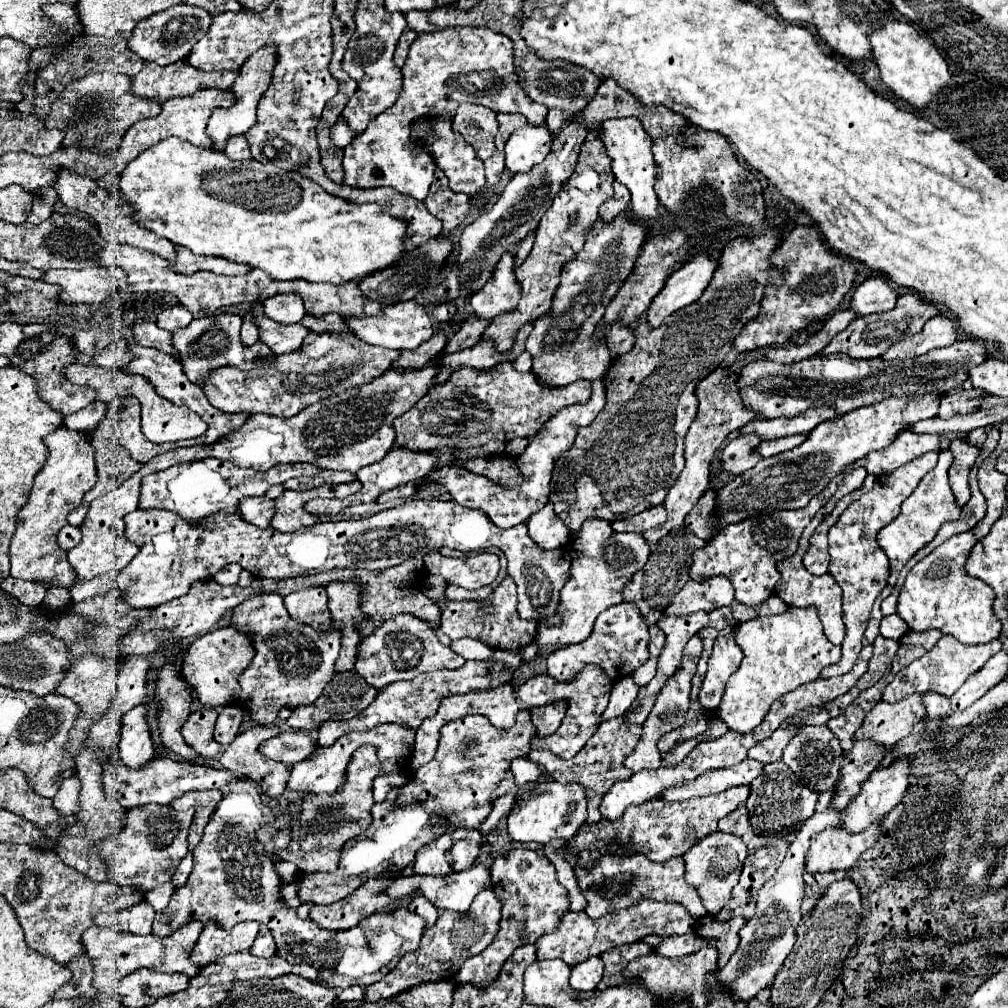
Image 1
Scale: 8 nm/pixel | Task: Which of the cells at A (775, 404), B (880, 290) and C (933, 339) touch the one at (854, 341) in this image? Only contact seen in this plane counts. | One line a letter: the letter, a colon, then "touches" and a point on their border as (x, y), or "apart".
A: touches (849, 356)
B: touches (884, 310)
C: touches (911, 335)

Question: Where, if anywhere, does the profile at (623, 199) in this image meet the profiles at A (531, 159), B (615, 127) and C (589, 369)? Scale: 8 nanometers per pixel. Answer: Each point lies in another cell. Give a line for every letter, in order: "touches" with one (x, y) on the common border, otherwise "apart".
A: apart
B: touches (627, 190)
C: touches (613, 217)

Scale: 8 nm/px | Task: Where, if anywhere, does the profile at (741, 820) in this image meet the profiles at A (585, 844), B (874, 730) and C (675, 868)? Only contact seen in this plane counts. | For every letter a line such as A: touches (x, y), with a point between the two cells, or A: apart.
A: touches (736, 808)
B: apart
C: apart

